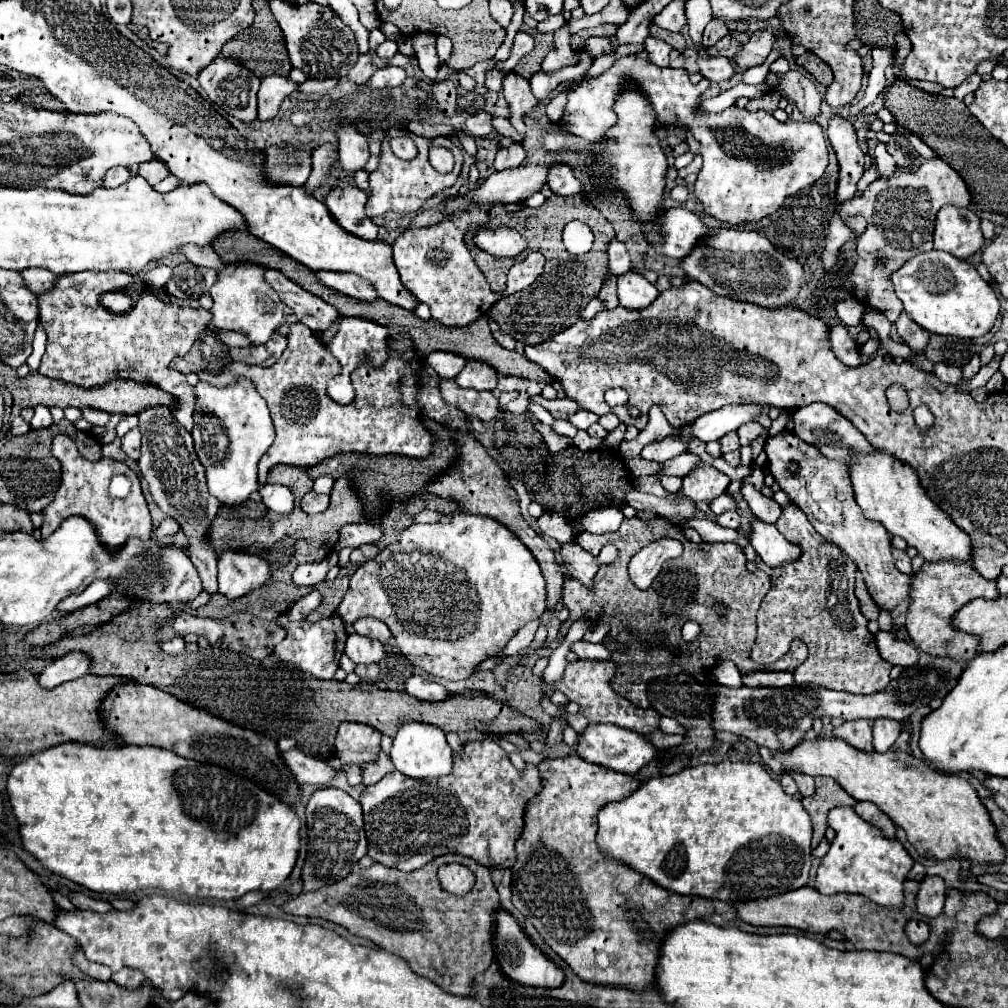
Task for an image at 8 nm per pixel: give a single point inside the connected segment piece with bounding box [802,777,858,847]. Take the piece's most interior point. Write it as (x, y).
(829, 794)

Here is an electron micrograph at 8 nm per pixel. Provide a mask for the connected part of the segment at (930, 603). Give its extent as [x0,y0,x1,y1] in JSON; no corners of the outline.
[906,561,998,663]

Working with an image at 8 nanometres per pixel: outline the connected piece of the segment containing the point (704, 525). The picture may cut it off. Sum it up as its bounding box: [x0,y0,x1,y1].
[676,517,748,547]

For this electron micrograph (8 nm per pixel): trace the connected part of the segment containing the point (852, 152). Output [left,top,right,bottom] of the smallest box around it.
[828,117,864,201]

